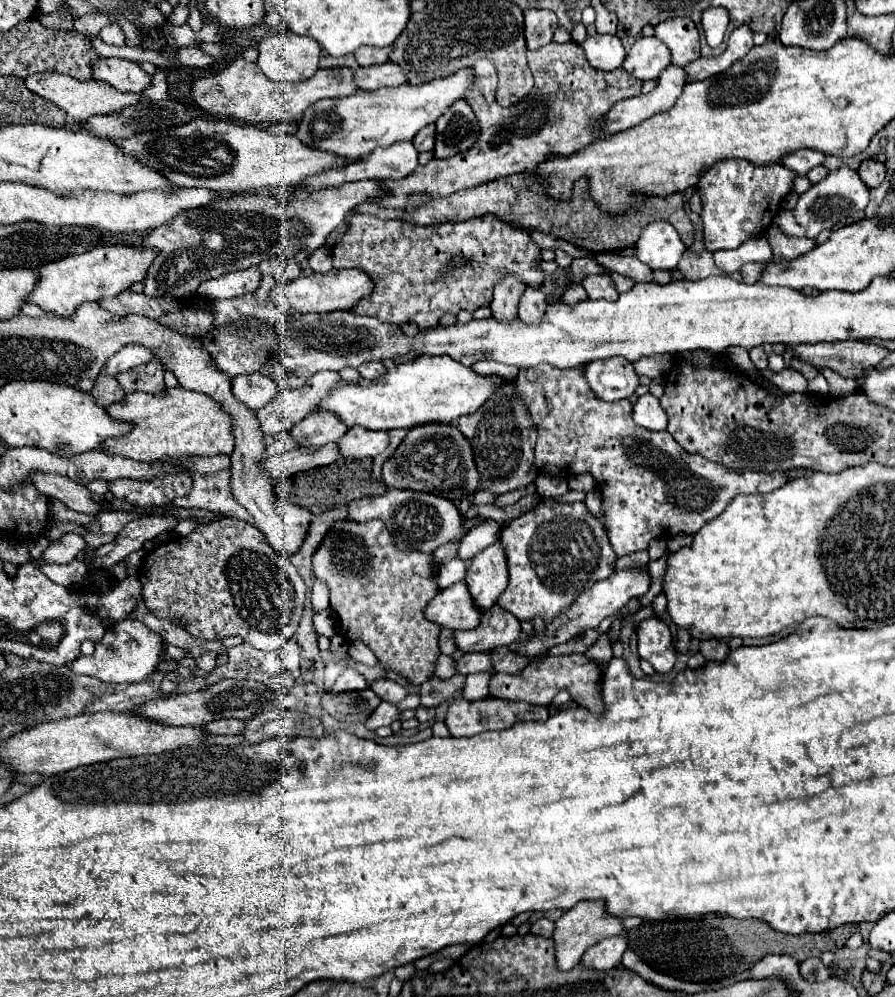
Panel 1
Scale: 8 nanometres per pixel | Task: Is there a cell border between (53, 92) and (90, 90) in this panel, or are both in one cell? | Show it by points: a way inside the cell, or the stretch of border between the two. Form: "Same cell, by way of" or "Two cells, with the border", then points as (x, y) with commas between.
Same cell, by way of (71, 96)

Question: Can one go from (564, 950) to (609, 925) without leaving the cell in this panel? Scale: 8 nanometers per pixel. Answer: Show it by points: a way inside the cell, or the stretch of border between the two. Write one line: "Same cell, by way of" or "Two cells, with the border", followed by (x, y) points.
Same cell, by way of (579, 949)

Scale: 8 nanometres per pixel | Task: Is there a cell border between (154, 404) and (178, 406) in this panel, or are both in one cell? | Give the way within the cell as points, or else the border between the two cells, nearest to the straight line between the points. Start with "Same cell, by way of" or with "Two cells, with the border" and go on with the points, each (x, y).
Same cell, by way of (168, 402)

